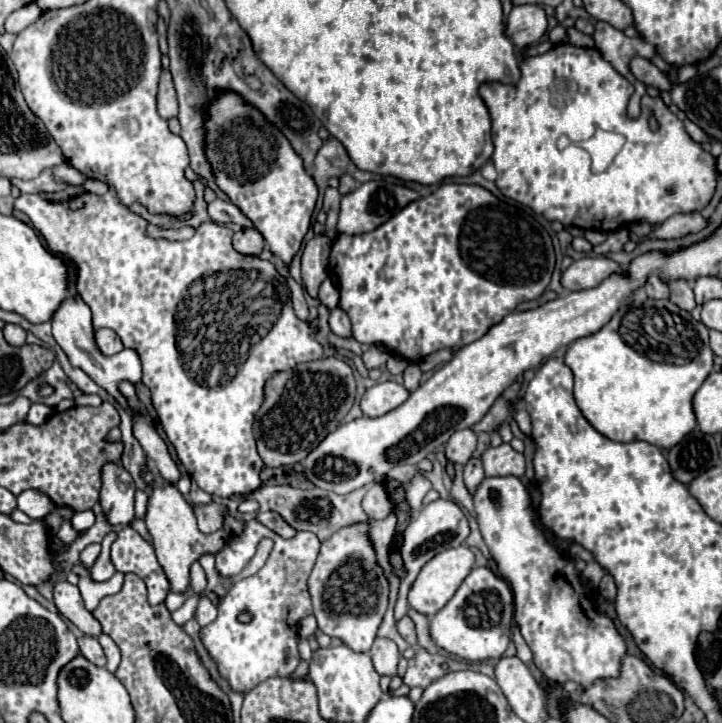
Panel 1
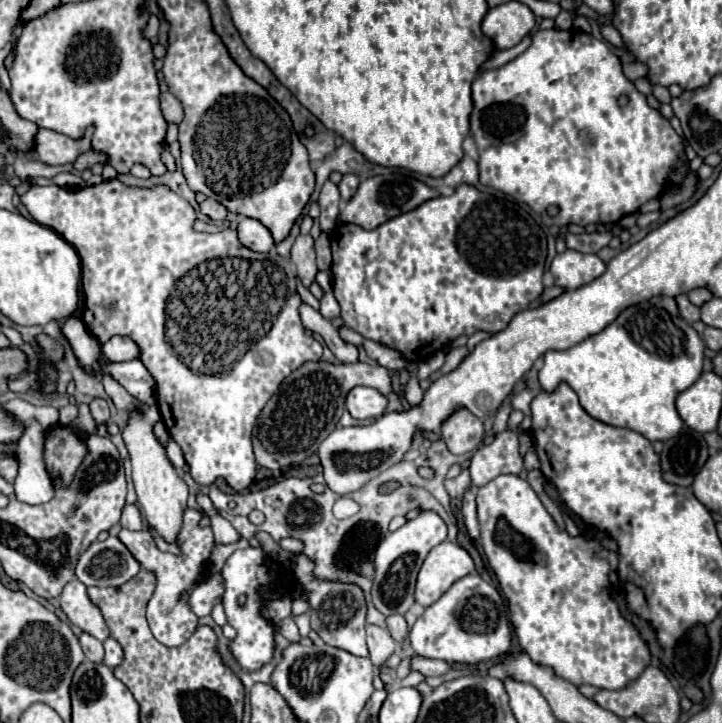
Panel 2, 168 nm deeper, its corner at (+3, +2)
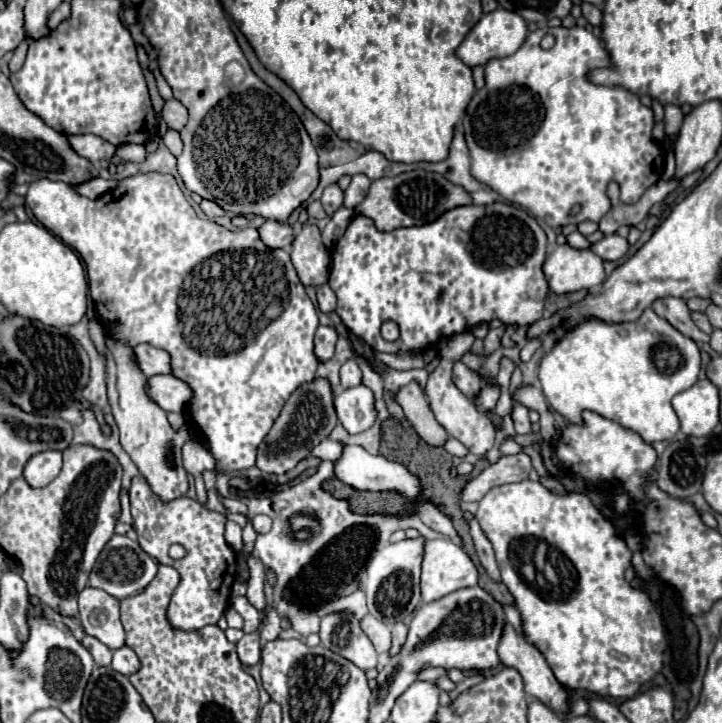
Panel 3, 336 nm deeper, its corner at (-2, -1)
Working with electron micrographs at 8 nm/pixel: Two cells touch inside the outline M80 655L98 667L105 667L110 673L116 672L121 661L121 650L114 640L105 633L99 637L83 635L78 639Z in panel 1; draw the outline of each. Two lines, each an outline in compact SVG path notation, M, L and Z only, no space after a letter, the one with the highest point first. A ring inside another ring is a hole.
M105 633L99 635L97 640L101 644L104 649L104 654L106 655L107 664L105 668L108 669L110 673L116 672L121 661L120 648L118 648L118 645L115 644L114 640L112 640L112 638L107 636Z
M83 635L78 639L78 645L80 648L80 655L84 656L86 660L89 660L98 667L106 666L107 659L104 654L104 649L96 638Z

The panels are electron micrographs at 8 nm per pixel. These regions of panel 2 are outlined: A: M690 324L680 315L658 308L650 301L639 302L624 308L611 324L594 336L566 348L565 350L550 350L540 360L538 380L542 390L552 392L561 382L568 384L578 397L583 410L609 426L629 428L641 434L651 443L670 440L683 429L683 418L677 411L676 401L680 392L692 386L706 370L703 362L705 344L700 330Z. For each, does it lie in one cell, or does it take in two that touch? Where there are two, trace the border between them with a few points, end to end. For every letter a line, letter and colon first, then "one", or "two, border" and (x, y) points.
A: one

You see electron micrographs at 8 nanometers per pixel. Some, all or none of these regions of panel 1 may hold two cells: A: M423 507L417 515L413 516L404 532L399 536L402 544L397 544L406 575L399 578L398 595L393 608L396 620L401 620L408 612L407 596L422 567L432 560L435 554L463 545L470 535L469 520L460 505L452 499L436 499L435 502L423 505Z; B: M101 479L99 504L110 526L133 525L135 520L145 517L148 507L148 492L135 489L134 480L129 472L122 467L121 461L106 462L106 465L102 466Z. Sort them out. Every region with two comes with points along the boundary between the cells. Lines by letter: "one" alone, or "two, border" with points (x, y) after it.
A: one
B: two, border (137, 490), (134, 493), (133, 502), (135, 519)

